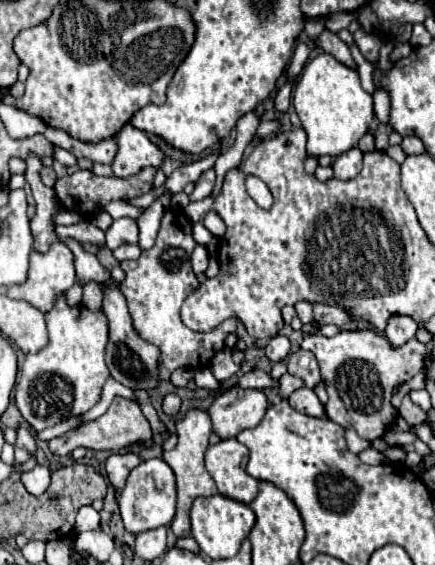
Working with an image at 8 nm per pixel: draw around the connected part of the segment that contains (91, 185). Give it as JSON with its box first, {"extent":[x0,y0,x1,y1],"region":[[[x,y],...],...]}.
{"extent":[53,167,155,217],"region":[[[145,167],[141,169],[137,175],[131,175],[127,179],[121,177],[99,177],[93,175],[91,171],[75,171],[73,175],[67,175],[63,179],[57,179],[53,191],[57,193],[57,199],[61,201],[61,205],[69,211],[77,211],[83,217],[91,217],[93,213],[103,211],[103,207],[109,201],[119,201],[119,199],[127,199],[127,197],[135,197],[135,195],[143,195],[149,193],[153,189],[153,177],[155,177],[155,167]]]}

